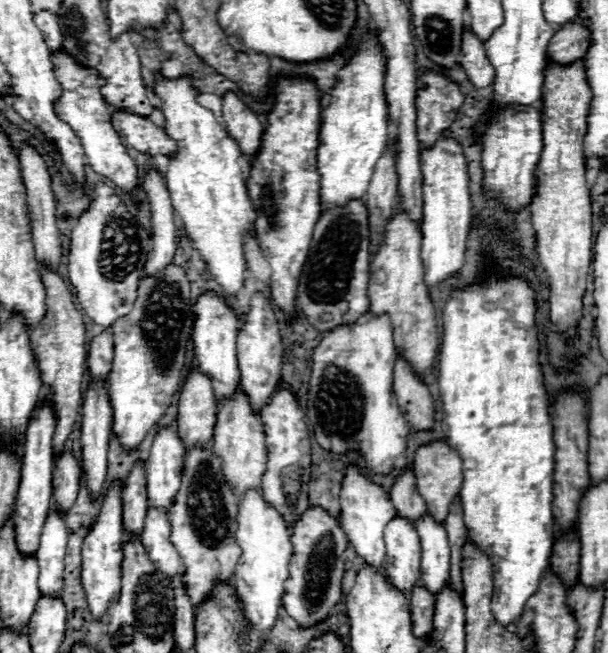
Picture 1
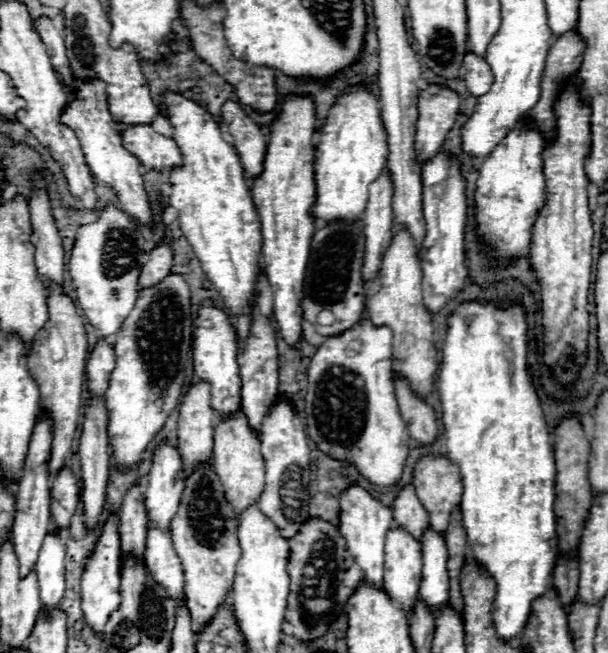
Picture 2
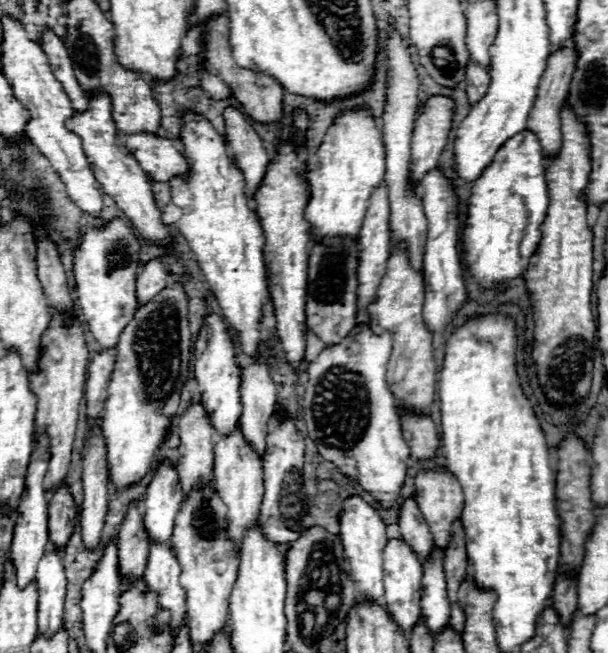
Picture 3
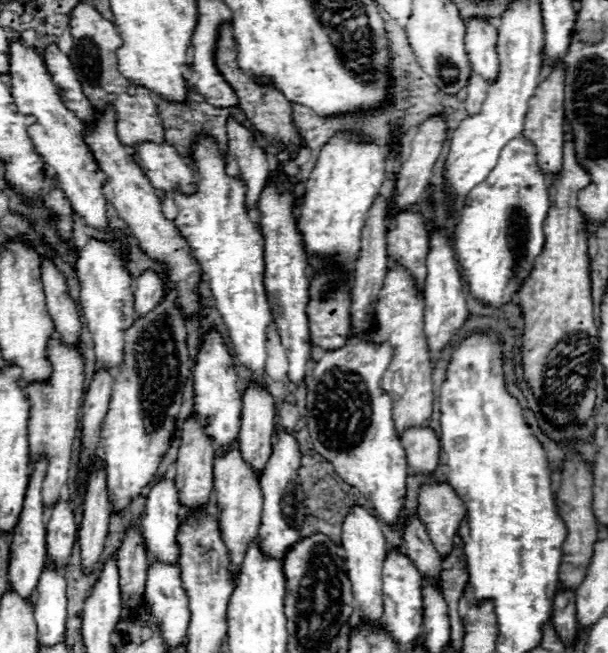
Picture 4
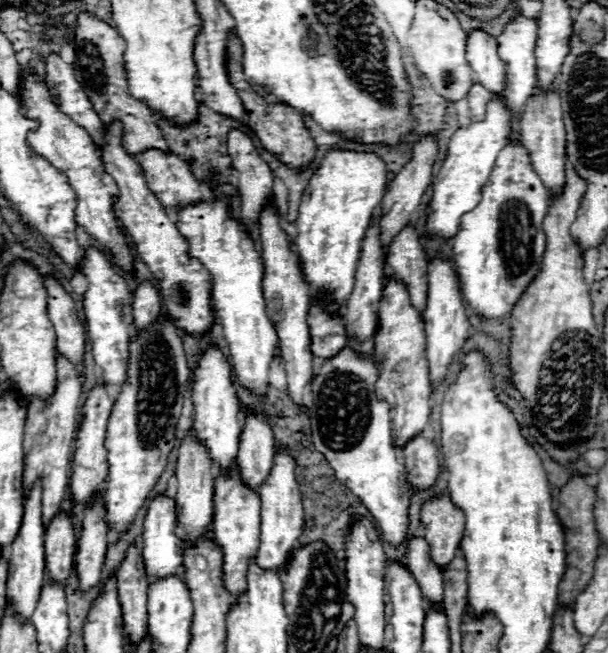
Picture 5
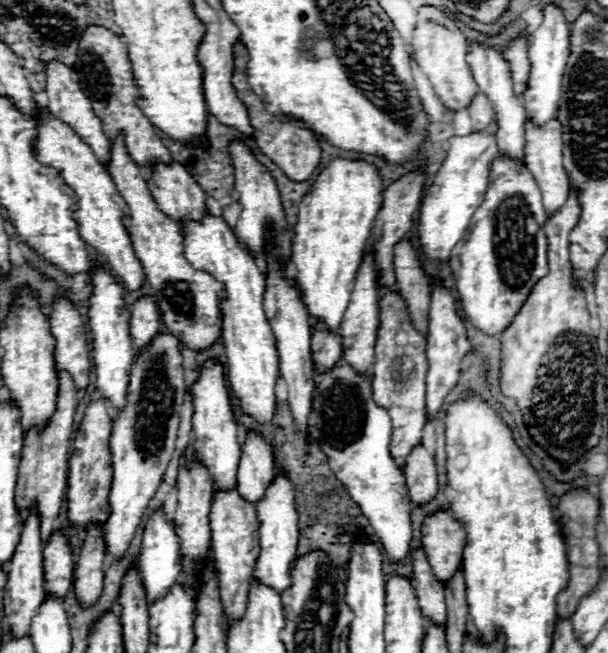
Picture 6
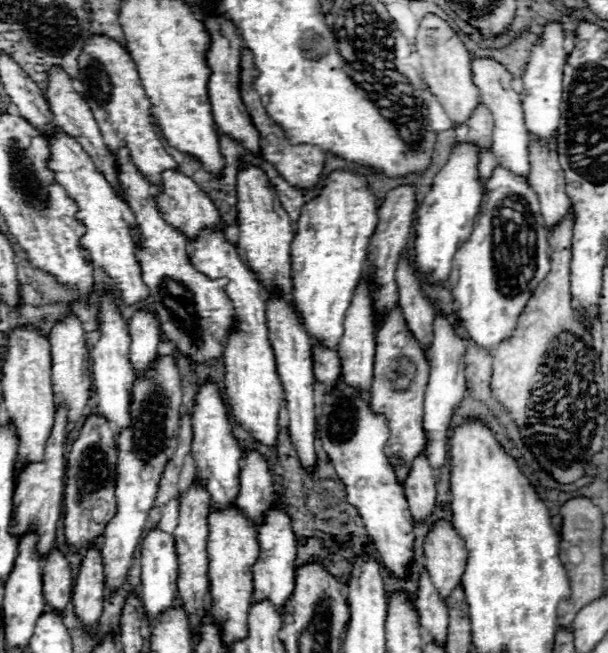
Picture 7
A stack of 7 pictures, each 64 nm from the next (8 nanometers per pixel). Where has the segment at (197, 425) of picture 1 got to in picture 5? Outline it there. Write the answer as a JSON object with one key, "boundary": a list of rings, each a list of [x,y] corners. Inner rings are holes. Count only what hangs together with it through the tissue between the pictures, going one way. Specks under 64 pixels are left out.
{"boundary":[[[188,430],[182,438],[178,448],[178,464],[176,464],[176,478],[178,478],[178,494],[176,494],[176,516],[178,524],[184,530],[184,540],[196,540],[204,534],[212,520],[212,494],[214,494],[214,462],[210,458],[210,450],[202,444],[194,430]]]}

